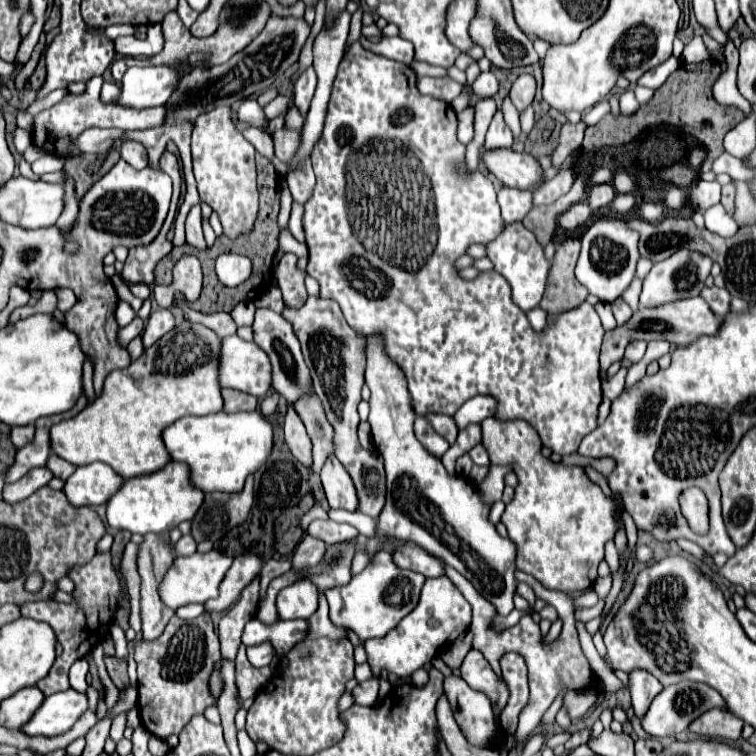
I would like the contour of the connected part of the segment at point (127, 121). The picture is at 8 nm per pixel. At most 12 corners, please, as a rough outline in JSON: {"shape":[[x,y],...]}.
{"shape":[[102,77],[34,117],[34,143],[66,155],[88,127],[144,130],[164,107],[102,103]]}

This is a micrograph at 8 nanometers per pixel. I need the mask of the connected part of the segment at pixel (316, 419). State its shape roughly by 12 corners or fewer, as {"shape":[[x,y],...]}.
{"shape":[[316,391],[294,401],[320,473],[334,455],[334,427]]}

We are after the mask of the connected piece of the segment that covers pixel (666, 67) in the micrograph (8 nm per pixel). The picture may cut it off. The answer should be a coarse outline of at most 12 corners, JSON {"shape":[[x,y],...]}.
{"shape":[[670,57],[662,67],[646,71],[637,84],[658,89],[680,59]]}

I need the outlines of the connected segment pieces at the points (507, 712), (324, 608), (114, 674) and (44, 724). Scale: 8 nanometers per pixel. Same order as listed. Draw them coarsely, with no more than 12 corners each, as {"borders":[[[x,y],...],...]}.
{"borders":[[[516,653],[500,659],[510,689],[500,715],[506,733],[516,731],[516,715],[528,703],[526,663]],[[320,597],[318,613],[310,619],[308,637],[346,635],[328,615],[328,603]],[[104,655],[112,683],[122,689],[128,683],[128,661]],[[76,689],[44,699],[26,735],[68,733],[88,711]]]}

